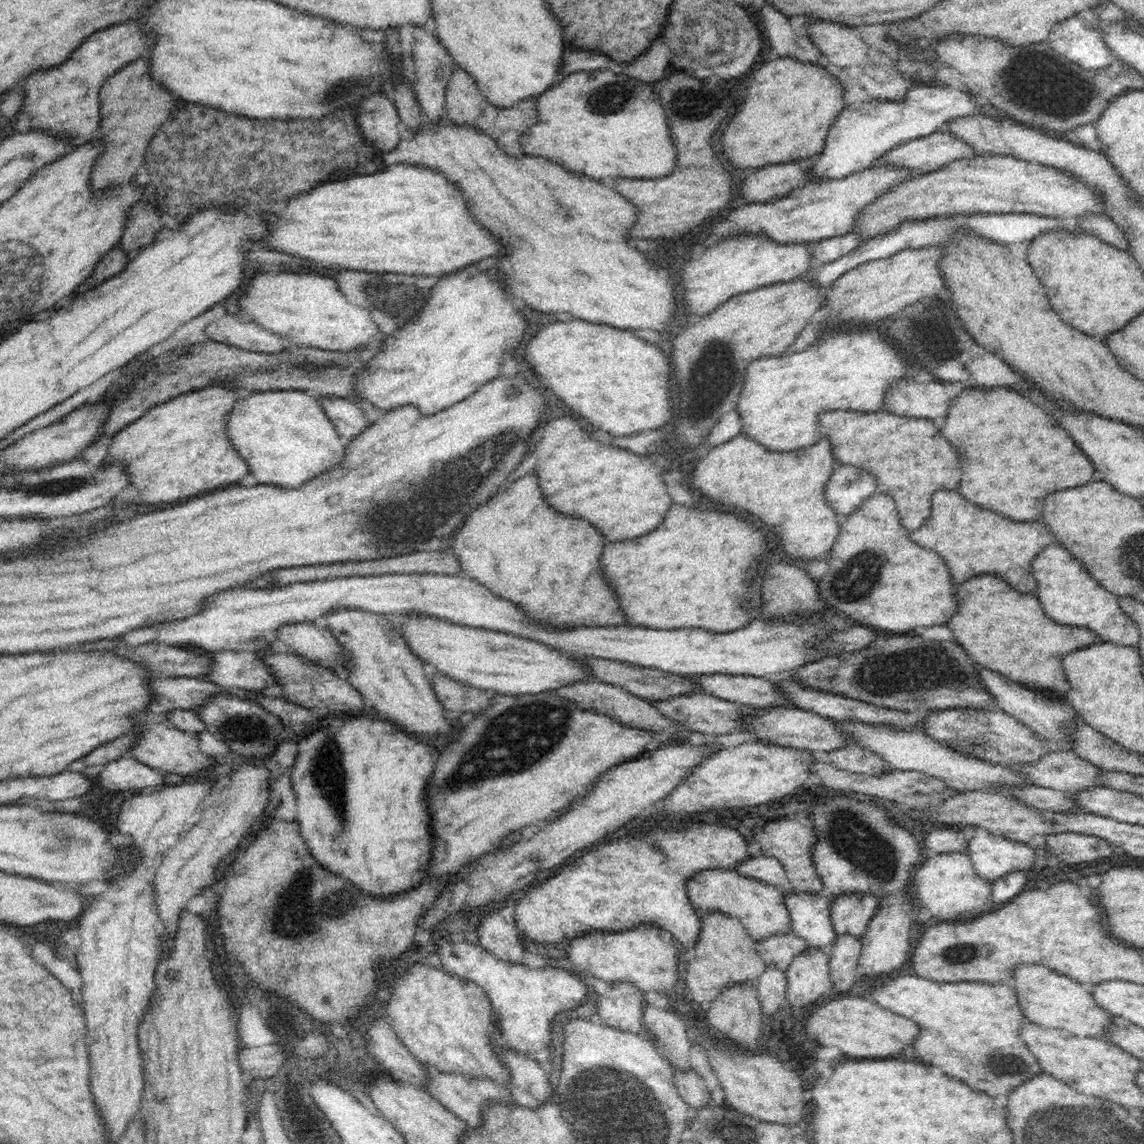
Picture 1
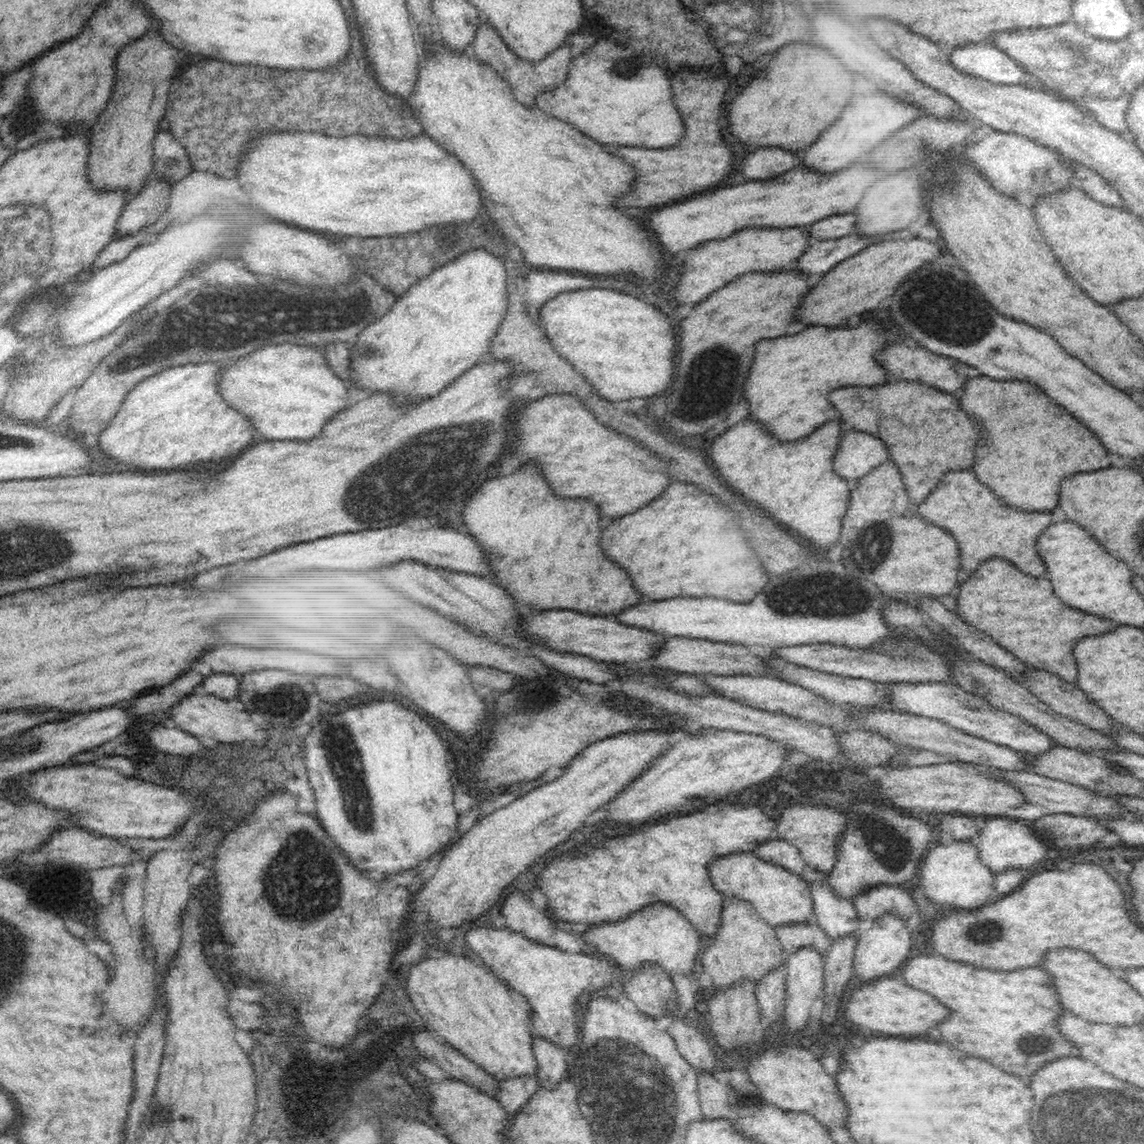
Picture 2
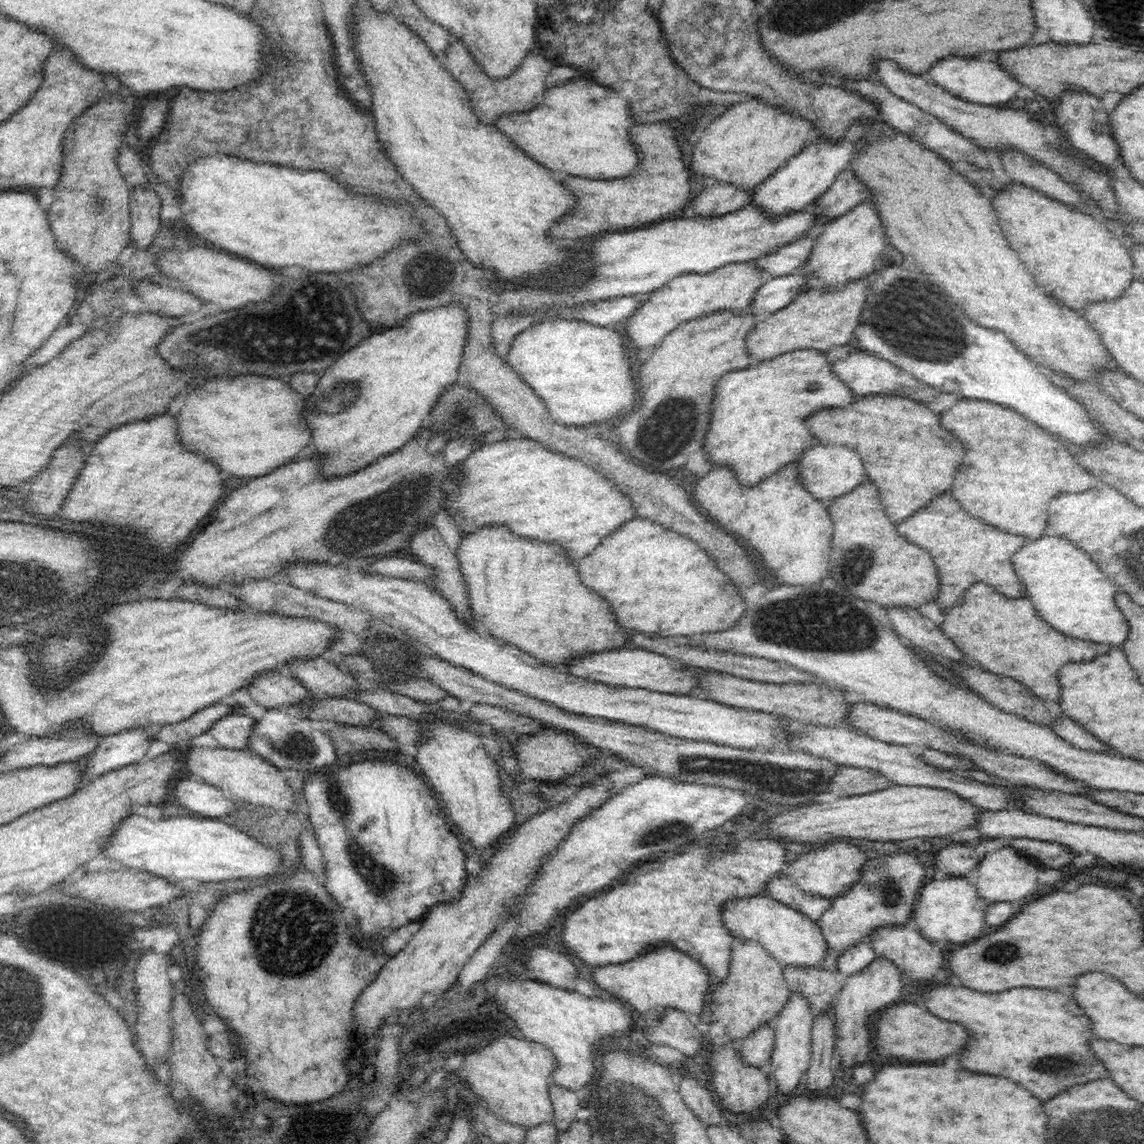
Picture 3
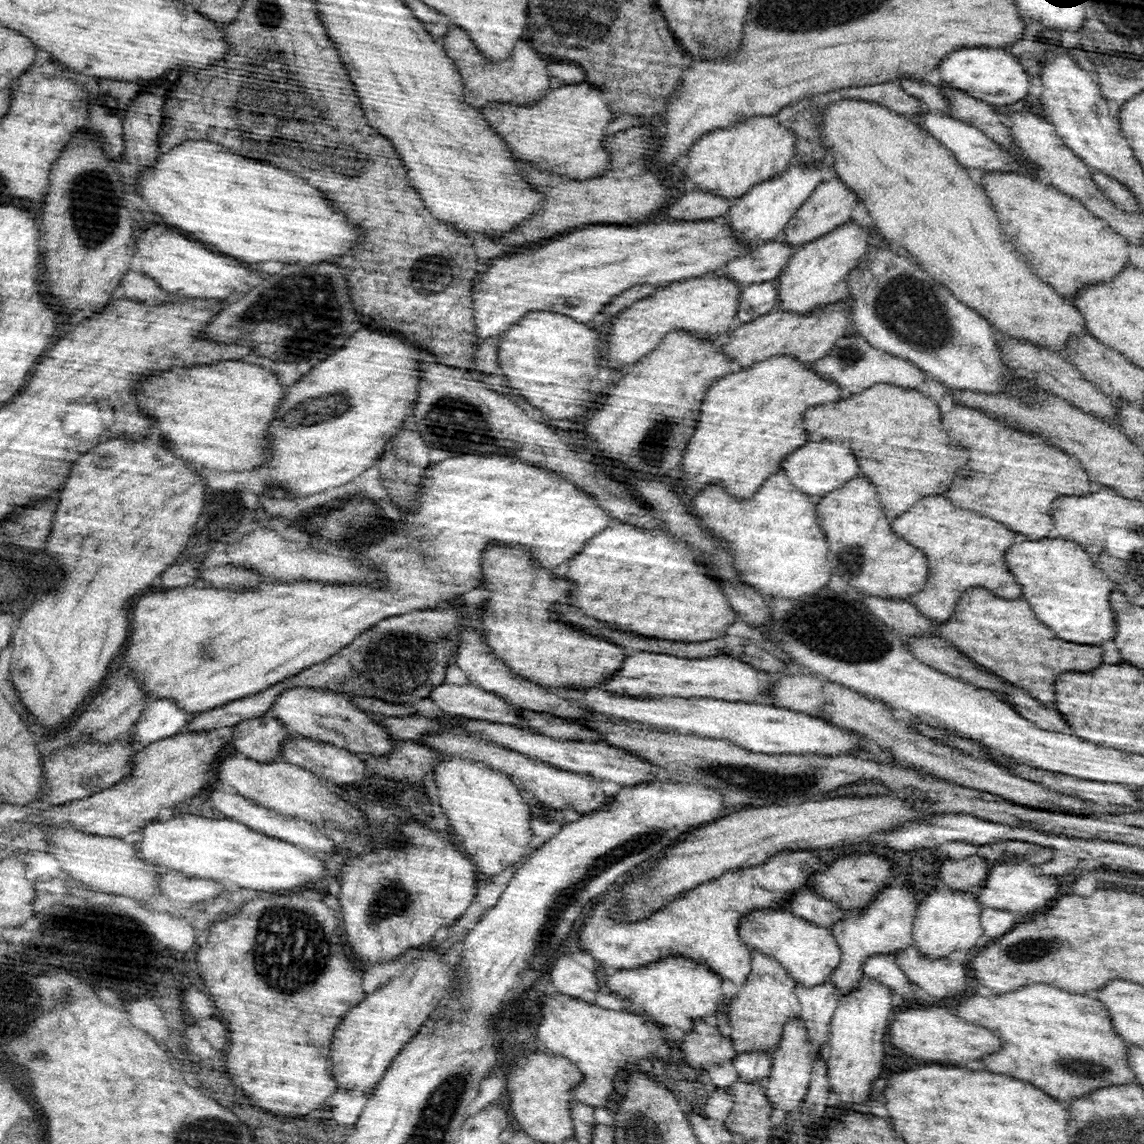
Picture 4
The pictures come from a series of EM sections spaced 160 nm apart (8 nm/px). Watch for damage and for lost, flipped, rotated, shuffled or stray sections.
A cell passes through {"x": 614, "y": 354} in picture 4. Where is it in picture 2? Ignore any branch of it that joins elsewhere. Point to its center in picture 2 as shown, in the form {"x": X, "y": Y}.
{"x": 711, "y": 265}

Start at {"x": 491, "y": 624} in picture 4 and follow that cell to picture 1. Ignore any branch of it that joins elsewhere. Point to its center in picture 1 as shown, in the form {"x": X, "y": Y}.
{"x": 550, "y": 564}

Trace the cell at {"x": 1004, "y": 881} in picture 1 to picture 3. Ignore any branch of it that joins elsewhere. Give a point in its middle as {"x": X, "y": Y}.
{"x": 950, "y": 911}

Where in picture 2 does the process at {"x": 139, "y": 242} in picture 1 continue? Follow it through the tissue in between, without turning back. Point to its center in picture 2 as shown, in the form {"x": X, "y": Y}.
{"x": 170, "y": 161}

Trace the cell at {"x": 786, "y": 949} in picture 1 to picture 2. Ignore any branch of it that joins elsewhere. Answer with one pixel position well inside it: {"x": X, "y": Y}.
{"x": 791, "y": 938}

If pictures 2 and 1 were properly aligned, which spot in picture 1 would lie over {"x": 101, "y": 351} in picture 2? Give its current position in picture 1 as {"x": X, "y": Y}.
{"x": 81, "y": 395}

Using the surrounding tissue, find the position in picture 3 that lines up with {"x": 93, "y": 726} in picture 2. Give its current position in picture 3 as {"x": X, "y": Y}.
{"x": 83, "y": 770}

